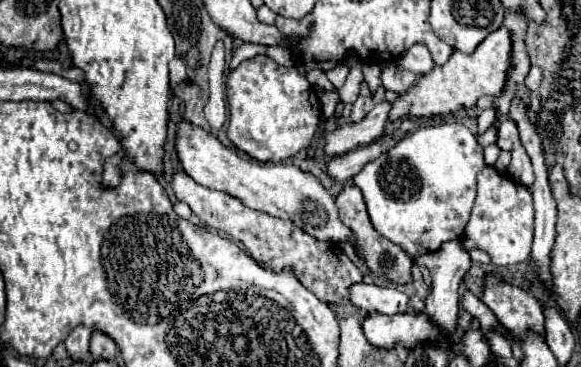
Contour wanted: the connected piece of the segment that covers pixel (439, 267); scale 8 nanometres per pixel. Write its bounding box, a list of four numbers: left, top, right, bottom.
[414,240,471,332]

